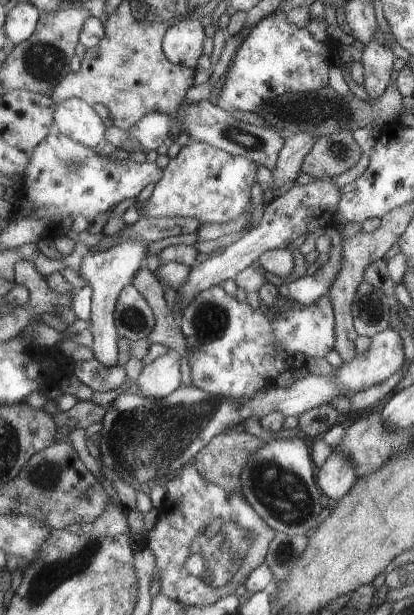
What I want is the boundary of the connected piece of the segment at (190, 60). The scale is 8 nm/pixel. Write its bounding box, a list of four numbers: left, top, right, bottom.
[162,18,205,68]

